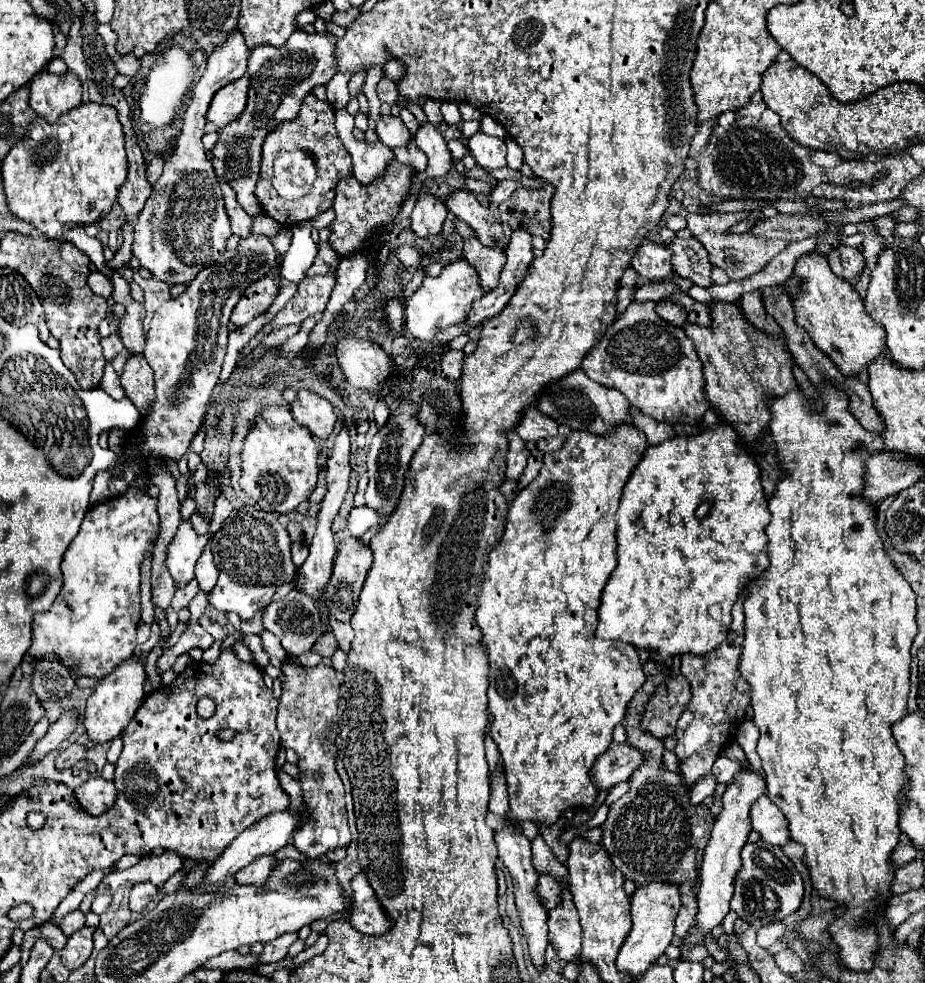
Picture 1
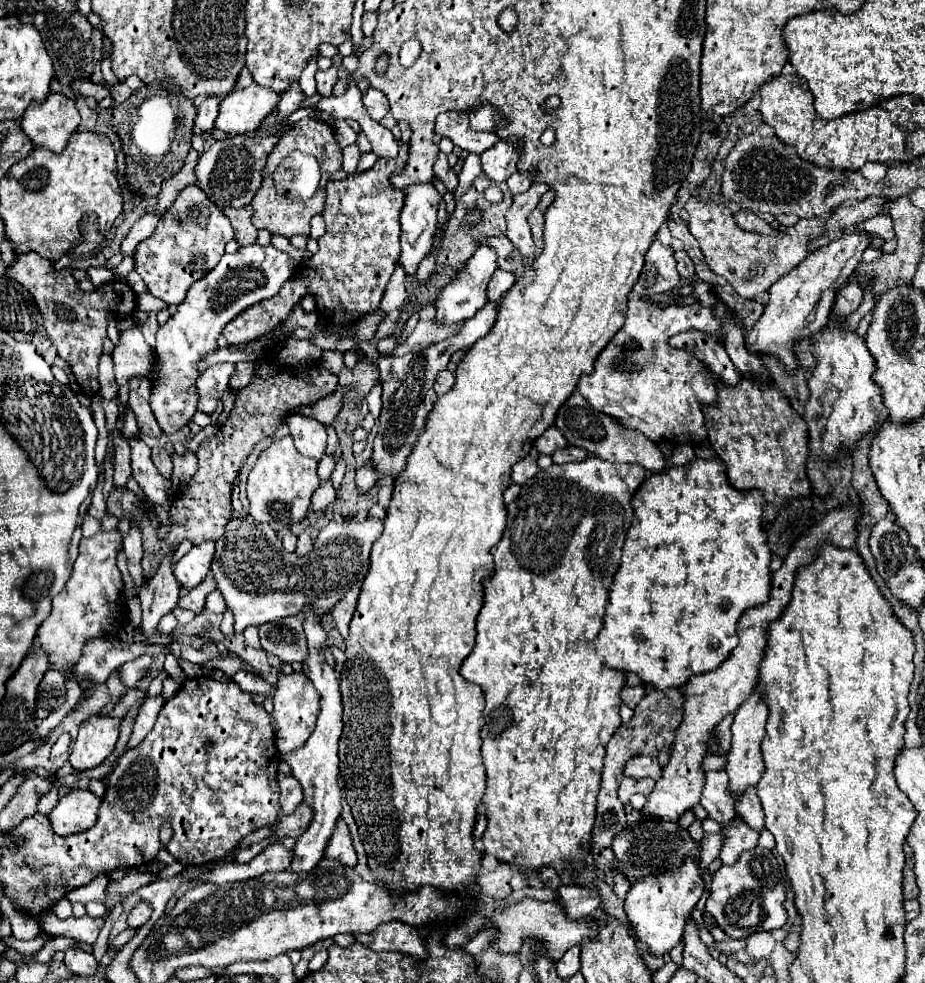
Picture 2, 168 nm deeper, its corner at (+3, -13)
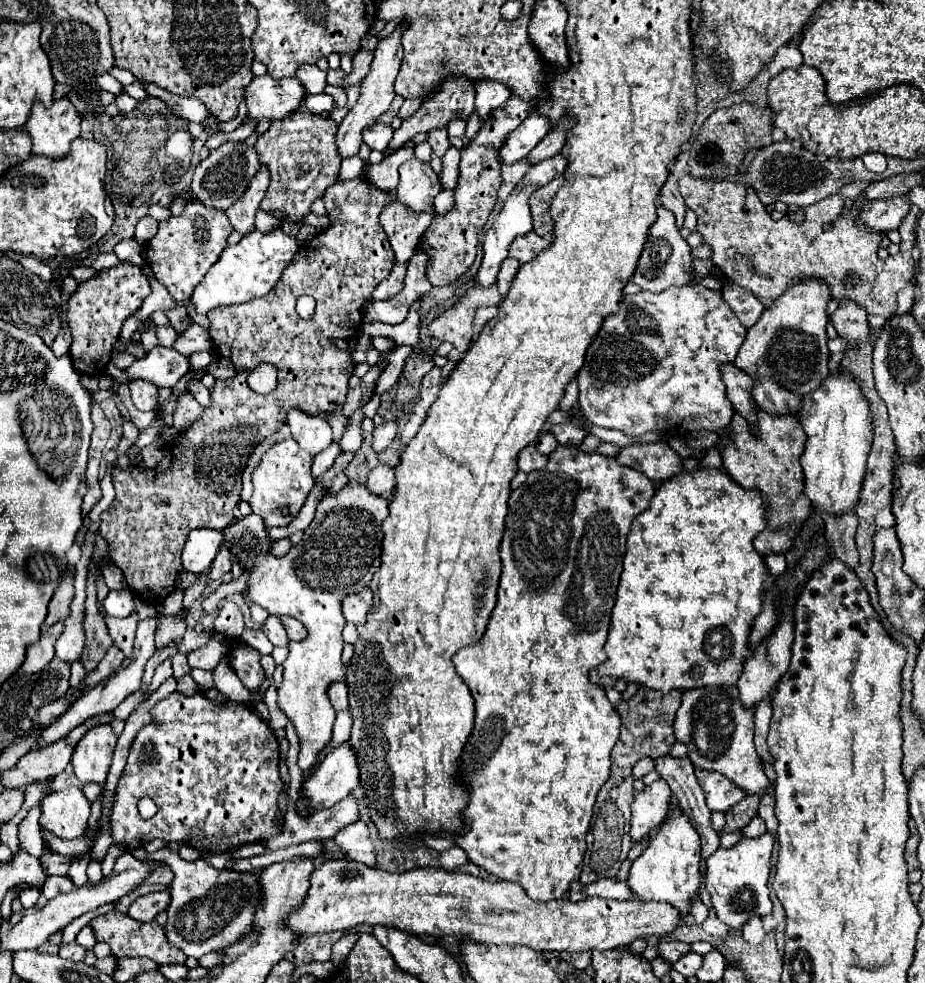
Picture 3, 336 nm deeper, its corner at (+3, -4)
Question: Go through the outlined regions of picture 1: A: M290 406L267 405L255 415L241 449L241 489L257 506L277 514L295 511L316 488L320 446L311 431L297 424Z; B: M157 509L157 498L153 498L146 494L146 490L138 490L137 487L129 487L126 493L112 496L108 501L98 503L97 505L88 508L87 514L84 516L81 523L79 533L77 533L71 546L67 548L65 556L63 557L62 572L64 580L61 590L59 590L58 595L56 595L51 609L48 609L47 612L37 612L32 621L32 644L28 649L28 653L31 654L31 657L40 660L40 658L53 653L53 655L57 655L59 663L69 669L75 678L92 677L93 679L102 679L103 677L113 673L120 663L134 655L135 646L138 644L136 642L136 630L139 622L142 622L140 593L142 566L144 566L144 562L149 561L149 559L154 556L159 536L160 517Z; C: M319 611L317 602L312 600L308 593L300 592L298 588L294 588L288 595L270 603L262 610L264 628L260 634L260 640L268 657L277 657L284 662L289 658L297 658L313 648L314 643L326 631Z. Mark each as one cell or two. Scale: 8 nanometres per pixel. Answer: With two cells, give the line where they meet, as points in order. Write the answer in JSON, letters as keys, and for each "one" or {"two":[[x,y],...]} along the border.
{"A":"one","B":"one","C":{"two":[[264,628],[277,637],[282,648],[290,657]]}}

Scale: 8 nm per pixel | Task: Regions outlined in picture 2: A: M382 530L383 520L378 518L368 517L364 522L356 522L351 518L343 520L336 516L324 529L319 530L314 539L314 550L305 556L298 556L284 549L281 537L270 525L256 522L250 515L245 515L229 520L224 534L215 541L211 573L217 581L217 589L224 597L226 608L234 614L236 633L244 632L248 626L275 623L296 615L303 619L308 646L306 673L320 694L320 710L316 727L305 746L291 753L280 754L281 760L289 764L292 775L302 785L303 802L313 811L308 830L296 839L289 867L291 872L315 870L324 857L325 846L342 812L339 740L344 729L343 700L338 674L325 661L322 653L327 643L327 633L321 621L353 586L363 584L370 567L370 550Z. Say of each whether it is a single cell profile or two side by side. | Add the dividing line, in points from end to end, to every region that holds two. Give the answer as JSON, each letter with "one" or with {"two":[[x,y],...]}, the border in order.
{"A":{"two":[[300,615],[310,605],[314,613],[321,620]]}}

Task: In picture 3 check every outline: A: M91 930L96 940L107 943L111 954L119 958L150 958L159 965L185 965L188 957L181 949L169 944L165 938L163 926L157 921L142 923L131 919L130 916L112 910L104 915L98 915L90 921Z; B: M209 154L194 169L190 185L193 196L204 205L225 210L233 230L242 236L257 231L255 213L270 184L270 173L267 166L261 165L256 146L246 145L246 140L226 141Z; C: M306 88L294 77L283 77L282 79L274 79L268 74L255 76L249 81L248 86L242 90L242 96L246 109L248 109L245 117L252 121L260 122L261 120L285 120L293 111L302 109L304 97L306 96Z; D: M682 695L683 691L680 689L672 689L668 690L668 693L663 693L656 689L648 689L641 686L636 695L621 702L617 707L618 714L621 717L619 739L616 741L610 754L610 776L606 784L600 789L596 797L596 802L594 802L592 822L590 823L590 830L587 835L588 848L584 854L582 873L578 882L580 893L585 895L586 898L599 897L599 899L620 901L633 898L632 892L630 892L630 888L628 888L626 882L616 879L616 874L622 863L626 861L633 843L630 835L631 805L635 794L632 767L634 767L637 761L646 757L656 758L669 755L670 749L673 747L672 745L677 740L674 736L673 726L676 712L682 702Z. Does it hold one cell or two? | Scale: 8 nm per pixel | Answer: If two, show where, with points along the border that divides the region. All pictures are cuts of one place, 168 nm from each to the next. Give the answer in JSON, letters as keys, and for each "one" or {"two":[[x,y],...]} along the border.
{"A":"one","B":{"two":[[261,165],[243,193],[225,210]]},"C":"one","D":{"two":[[615,877],[599,878],[579,885]]}}

